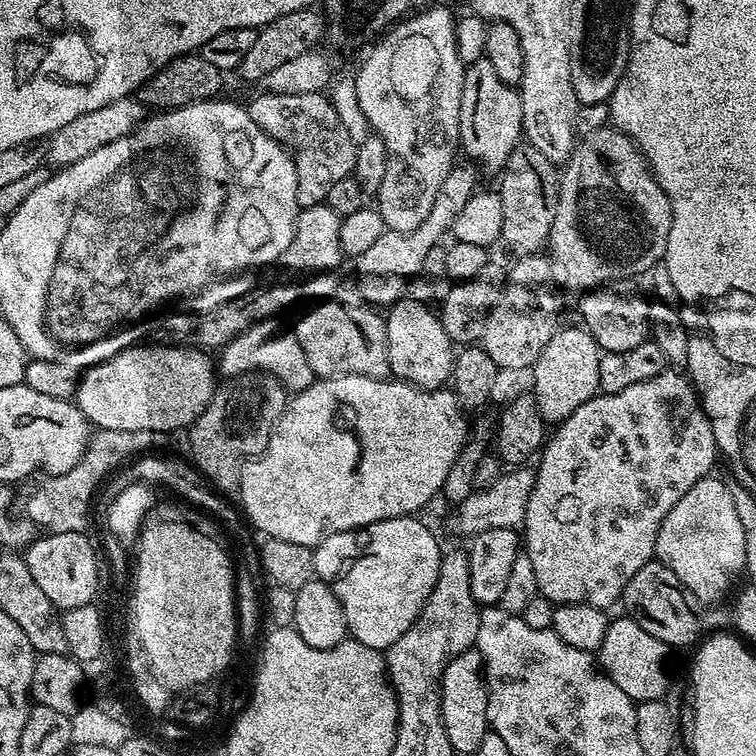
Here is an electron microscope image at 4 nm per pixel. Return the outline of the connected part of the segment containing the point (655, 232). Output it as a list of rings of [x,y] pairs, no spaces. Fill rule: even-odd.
[[[611,126],[587,133],[573,147],[558,179],[558,206],[546,248],[558,269],[559,283],[561,280],[575,294],[587,294],[601,286],[611,285],[608,284],[611,280],[620,280],[623,276],[651,273],[653,266],[663,261],[672,225],[670,198],[662,186],[658,186],[647,160],[629,136]]]

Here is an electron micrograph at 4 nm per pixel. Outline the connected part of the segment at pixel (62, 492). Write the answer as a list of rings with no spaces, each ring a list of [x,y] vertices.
[[[106,430],[93,431],[88,437],[88,445],[70,470],[66,474],[48,476],[45,484],[28,500],[27,519],[37,529],[45,533],[50,532],[84,532],[84,523],[88,520],[88,511],[92,508],[92,495],[96,487],[115,470],[119,464],[127,465],[133,458],[141,454],[160,450],[166,440],[165,433],[150,430]]]

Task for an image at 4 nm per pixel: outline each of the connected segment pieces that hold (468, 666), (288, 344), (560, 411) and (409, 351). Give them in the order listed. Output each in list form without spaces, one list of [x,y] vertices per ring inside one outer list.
[[[475,647],[467,648],[448,663],[440,679],[440,709],[446,738],[450,738],[453,753],[470,754],[478,750],[482,738],[488,735],[488,685],[484,679],[484,659]]]
[[[279,319],[259,320],[254,326],[250,326],[242,334],[238,334],[238,338],[234,338],[224,348],[218,352],[218,372],[221,377],[231,378],[239,376],[241,372],[269,372],[274,378],[278,378],[283,382],[285,389],[289,393],[295,394],[306,390],[312,385],[314,379],[310,370],[310,362],[306,362],[306,354],[302,354],[302,346],[298,342],[295,331],[288,330],[284,332],[284,328],[280,325]]]
[[[557,327],[550,342],[546,342],[542,354],[538,354],[535,364],[530,369],[532,375],[530,394],[536,400],[538,410],[545,425],[548,426],[555,426],[570,418],[570,414],[574,414],[574,410],[578,410],[582,402],[590,402],[590,398],[600,392],[598,362],[602,349],[594,342],[587,328],[564,327]]]
[[[401,298],[387,309],[384,325],[390,373],[395,379],[405,380],[428,392],[444,388],[451,381],[454,345],[446,330],[442,330],[439,315],[429,305]]]

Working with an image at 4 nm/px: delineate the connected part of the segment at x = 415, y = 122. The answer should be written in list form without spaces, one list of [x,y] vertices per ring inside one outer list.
[[[429,6],[423,10],[417,11],[415,14],[409,15],[407,18],[401,19],[399,22],[387,29],[371,45],[372,48],[368,52],[368,57],[360,64],[360,69],[354,72],[356,77],[356,89],[358,90],[358,106],[362,106],[362,114],[366,114],[369,129],[375,135],[382,138],[382,142],[386,146],[386,154],[388,160],[384,163],[384,177],[380,183],[380,187],[375,189],[374,201],[375,207],[379,209],[382,222],[385,229],[390,232],[409,232],[418,226],[422,226],[422,222],[426,222],[426,214],[430,214],[430,210],[434,206],[434,197],[438,195],[438,186],[442,186],[442,182],[446,179],[446,174],[450,174],[450,170],[457,163],[458,157],[456,152],[460,148],[460,107],[462,106],[462,82],[464,81],[465,65],[456,49],[456,22],[457,17],[452,16],[452,12],[448,8],[435,8]]]

